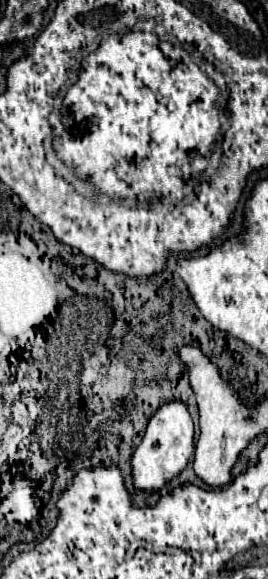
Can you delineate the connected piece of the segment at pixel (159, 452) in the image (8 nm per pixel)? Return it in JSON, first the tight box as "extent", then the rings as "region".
{"extent":[132,399,194,491],"region":[[[178,399],[160,405],[148,423],[142,443],[132,455],[132,475],[136,489],[158,491],[166,481],[176,477],[186,467],[192,453],[194,453],[194,425],[186,405]]]}

